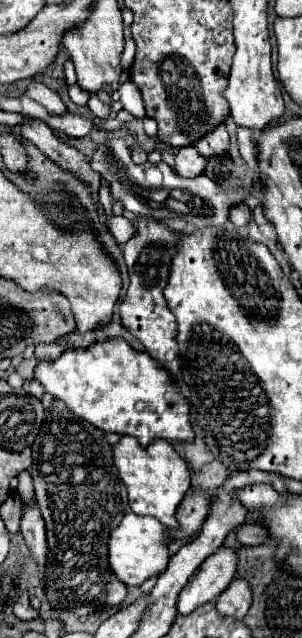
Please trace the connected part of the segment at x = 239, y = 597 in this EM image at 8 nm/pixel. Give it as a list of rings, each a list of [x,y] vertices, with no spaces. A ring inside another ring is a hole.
[[[243,579],[231,581],[231,585],[219,595],[215,601],[215,609],[221,617],[231,617],[231,619],[243,619],[251,603],[251,591],[249,585]]]

